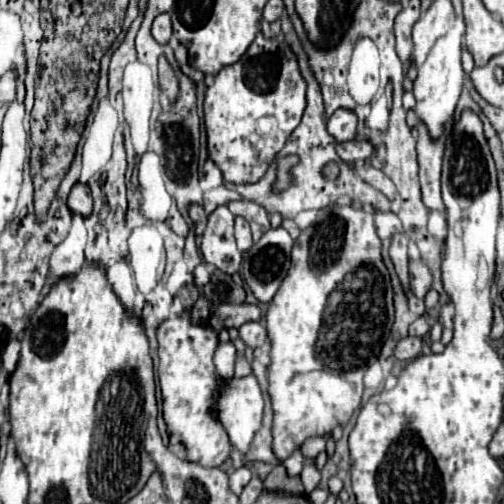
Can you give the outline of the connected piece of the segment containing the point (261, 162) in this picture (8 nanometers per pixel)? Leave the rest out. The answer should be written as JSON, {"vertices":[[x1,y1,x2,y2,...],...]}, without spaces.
{"vertices":[[256,35,248,51,240,61,222,67,214,77,214,83,206,89,204,97,204,125,208,133,208,151,214,163,222,169,222,175,230,183,254,183,258,181,268,165,274,161,276,153,284,147,290,133,300,125,306,109,306,79,300,73,298,59,286,41,276,37]]}

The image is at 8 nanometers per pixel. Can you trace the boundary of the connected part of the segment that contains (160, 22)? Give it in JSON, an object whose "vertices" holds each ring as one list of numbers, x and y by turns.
{"vertices":[[160,13,154,23,152,23,152,35,158,43,168,43,168,39,172,37,172,23,170,23,170,15,168,13]]}

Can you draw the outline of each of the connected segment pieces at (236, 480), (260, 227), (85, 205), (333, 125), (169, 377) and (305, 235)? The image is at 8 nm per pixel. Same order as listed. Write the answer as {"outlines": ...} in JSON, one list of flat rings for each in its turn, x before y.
{"outlines":[[[248,467,236,469,236,471,230,475,230,489,232,489,236,495,240,495,242,489,244,489,244,485,250,481,250,477,252,477,252,473,250,473]],[[246,199,230,201,228,209,234,215,240,215,240,217,244,217,250,223,254,241,258,241,258,237,262,237,262,233,266,233,270,229,270,215,268,215,268,211,262,205,254,203,254,201,246,201]],[[76,183,68,195,68,207,72,213,80,213,88,217,92,213,92,195,86,183]],[[338,109,328,117,328,133,336,141,350,141,356,137,358,117,350,109]],[[190,307,178,317,166,319,156,329,158,337,158,381,162,389,162,411,168,425,170,443,184,445,184,459,202,467,220,467,234,445,216,415,216,401,222,391,222,379,216,373,214,353,218,347,218,335,208,323,194,323]],[[344,205,344,207,334,207,332,211,318,211,318,219,316,223,312,223,308,229,304,229,300,233,300,237,294,243,292,249,292,265,288,275,284,277,278,293,274,295,274,299,270,301,268,313,266,313,266,329,268,329,268,339,272,343,272,351,270,351,270,367,268,367,268,381,270,381,270,397,272,397,272,407,274,407,274,425,272,425,272,433,274,433,274,453,280,459,286,459,294,449,298,449,308,437,326,437,332,433,332,429,336,425,346,425,348,419,352,417,352,413,360,407,360,399,362,399,362,377,372,361,374,355,380,355,380,349,384,345,384,341,390,335,392,323,394,323,394,305,392,305,392,285,390,285,390,275,388,269,382,261,382,241,376,233,376,225,374,225,374,213,372,211,362,211,356,209,354,205]]]}

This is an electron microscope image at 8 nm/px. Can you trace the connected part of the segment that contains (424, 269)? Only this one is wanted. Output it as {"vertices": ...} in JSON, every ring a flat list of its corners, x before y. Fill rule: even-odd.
{"vertices":[[410,259,410,289,416,297,424,297,432,285,432,273,422,259]]}

